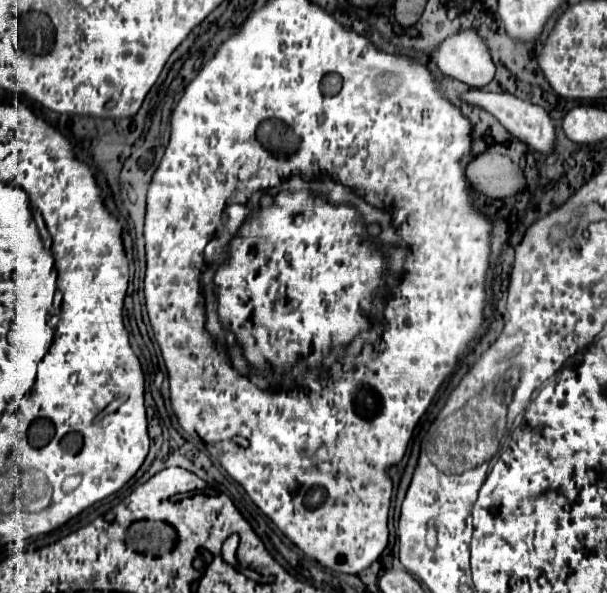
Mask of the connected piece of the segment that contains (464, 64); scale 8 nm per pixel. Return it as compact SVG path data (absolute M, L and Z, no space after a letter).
M475 29L459 31L445 39L435 53L435 63L443 75L469 87L485 87L495 75L489 49Z

